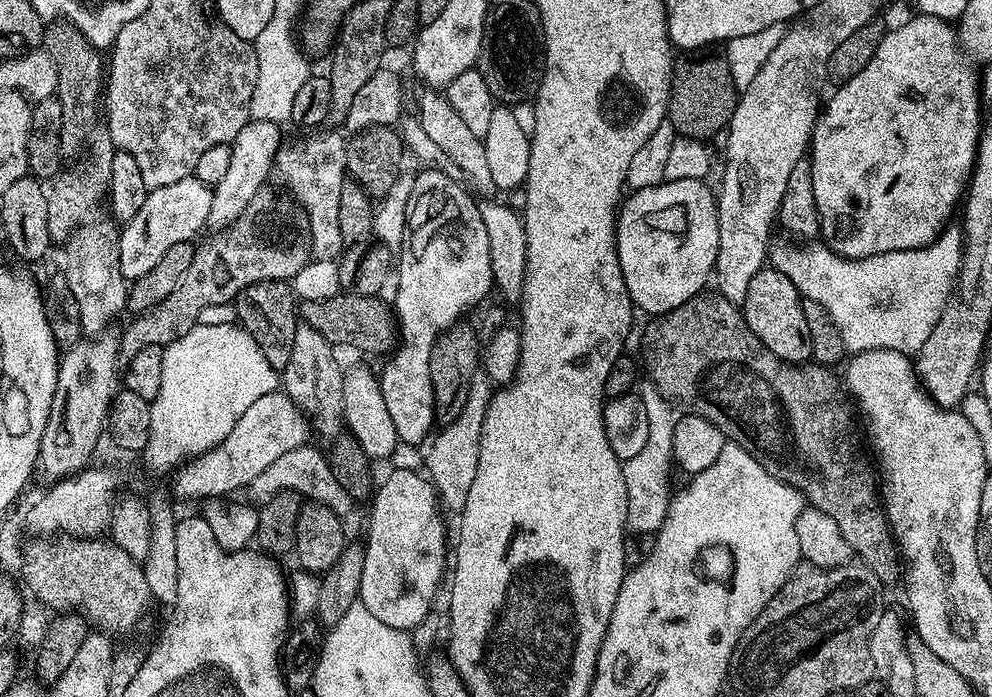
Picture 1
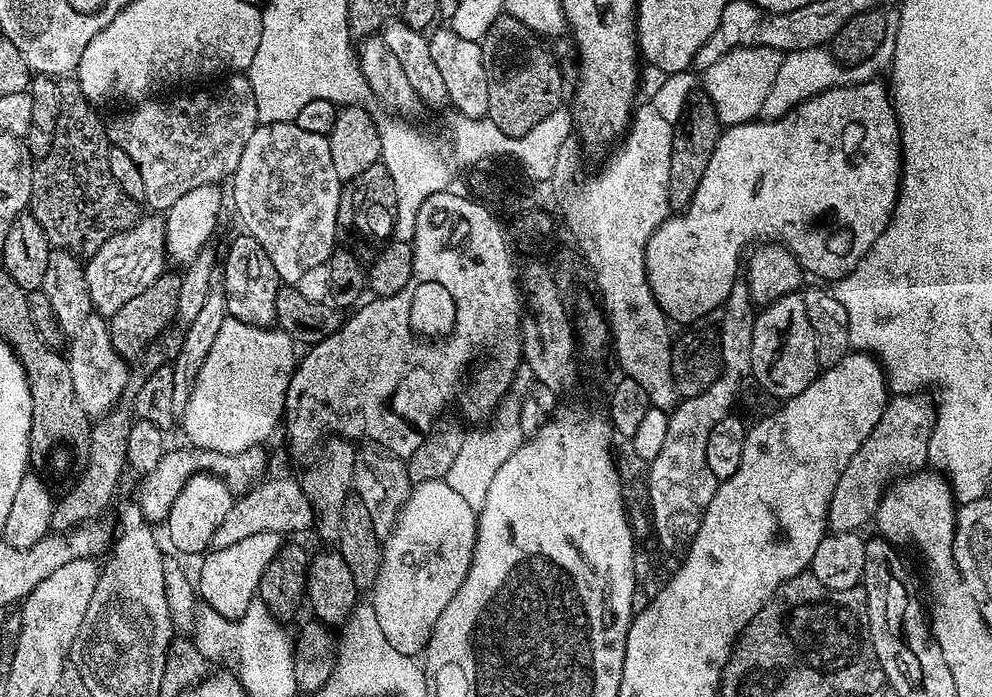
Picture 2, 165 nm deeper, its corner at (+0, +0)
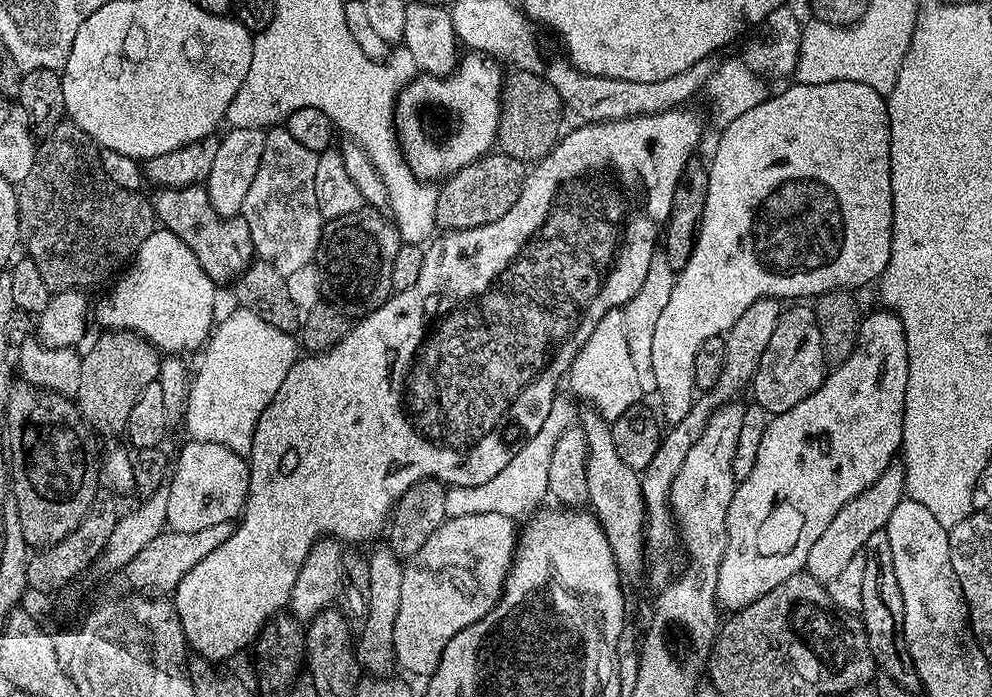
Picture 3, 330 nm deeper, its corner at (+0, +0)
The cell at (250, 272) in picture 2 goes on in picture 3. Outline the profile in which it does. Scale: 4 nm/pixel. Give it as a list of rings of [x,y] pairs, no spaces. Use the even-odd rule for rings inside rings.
[[[191,184],[185,188],[156,188],[153,193],[150,199],[157,221],[190,246],[213,284],[231,285],[257,259],[254,238],[250,238],[250,226],[246,226],[243,215],[220,217],[211,206],[204,186]]]

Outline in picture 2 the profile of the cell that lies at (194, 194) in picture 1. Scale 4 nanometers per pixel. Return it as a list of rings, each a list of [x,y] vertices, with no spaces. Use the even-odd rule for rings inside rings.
[[[148,215],[137,220],[134,226],[114,234],[114,238],[102,242],[102,246],[98,246],[98,250],[93,256],[87,257],[83,265],[92,307],[105,318],[111,318],[115,312],[122,310],[130,298],[142,294],[150,282],[154,282],[166,271],[164,221],[159,215]]]

